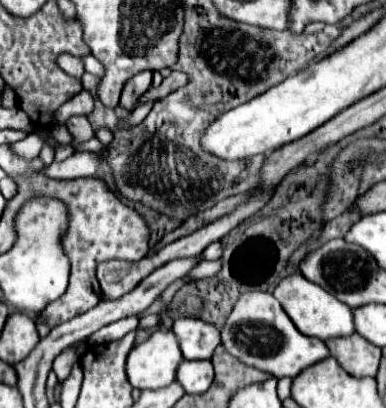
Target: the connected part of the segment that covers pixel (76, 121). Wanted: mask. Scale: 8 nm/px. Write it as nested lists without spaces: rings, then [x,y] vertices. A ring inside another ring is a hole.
[[[72,116],[68,122],[66,122],[68,131],[74,136],[72,146],[75,147],[84,140],[90,140],[94,136],[92,128],[90,128],[90,122],[86,116]]]

